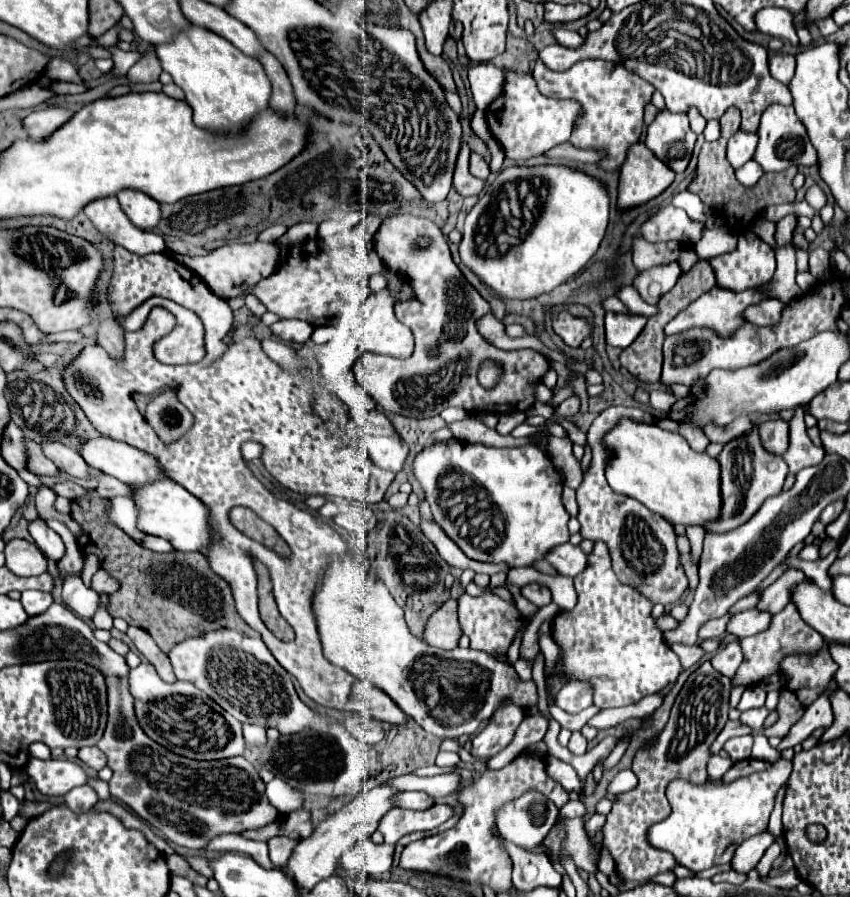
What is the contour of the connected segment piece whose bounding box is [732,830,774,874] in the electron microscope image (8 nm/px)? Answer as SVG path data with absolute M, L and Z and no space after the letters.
M764 830L760 834L756 834L756 836L750 836L748 840L744 840L738 846L738 850L736 850L734 858L732 858L732 868L736 868L742 874L748 874L760 862L762 854L766 852L766 848L772 842L774 842L774 836L770 834L770 830Z

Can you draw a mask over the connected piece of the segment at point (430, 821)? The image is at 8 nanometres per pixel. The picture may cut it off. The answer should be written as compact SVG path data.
M434 804L428 810L394 808L382 816L382 820L378 822L378 830L382 832L386 844L396 844L404 834L416 832L416 830L438 828L454 814L456 810L450 804Z

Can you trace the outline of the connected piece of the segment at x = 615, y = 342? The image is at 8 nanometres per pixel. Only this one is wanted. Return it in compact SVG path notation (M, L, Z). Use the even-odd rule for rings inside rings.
M606 312L606 344L616 348L628 348L646 326L646 322L648 316L642 314Z

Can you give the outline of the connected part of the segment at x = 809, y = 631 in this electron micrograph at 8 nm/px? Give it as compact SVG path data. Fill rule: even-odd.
M790 602L782 612L778 612L772 618L770 626L764 632L756 634L756 636L742 638L744 662L742 662L742 666L736 672L736 678L732 682L734 684L744 684L744 686L756 686L762 678L766 678L766 676L770 676L772 672L778 670L778 662L780 662L780 658L784 658L784 654L816 652L822 646L822 642L824 642L824 638L802 620L802 616L798 614L798 608L794 606L794 602Z

